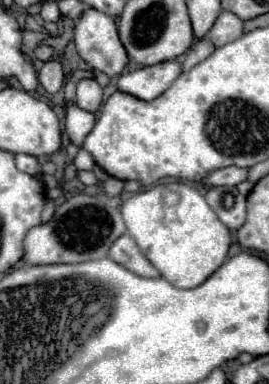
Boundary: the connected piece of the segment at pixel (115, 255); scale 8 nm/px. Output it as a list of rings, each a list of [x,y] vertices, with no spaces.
[[[121,235],[113,243],[113,247],[109,249],[109,257],[141,277],[159,277],[159,271],[149,263],[149,259],[137,247],[135,239],[129,235]]]

